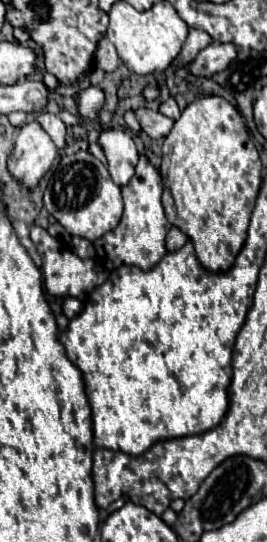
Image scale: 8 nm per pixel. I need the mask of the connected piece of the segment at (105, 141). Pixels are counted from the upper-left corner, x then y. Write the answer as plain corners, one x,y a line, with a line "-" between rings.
103,128
97,142
105,152
107,170
111,174
111,180
117,186
127,184
131,176
135,174
135,164
139,160
139,152
135,148
133,138
123,130

